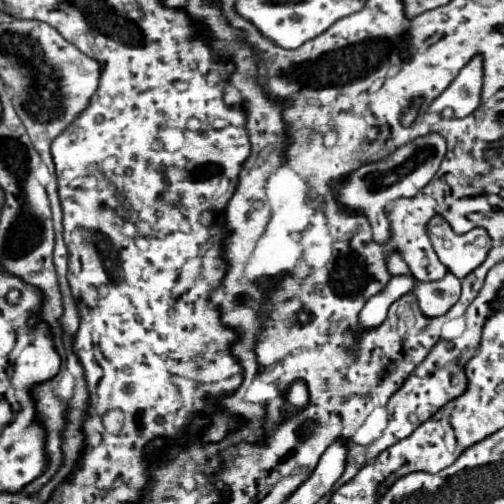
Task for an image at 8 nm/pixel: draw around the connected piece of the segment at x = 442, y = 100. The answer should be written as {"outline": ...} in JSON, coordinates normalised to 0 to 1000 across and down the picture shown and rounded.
{"outline":[[[942,111],[895,163],[895,171],[855,202],[847,222],[875,226],[883,214],[899,218],[903,234],[931,230],[950,210],[954,190],[954,167],[958,167],[958,119],[954,111]]]}

